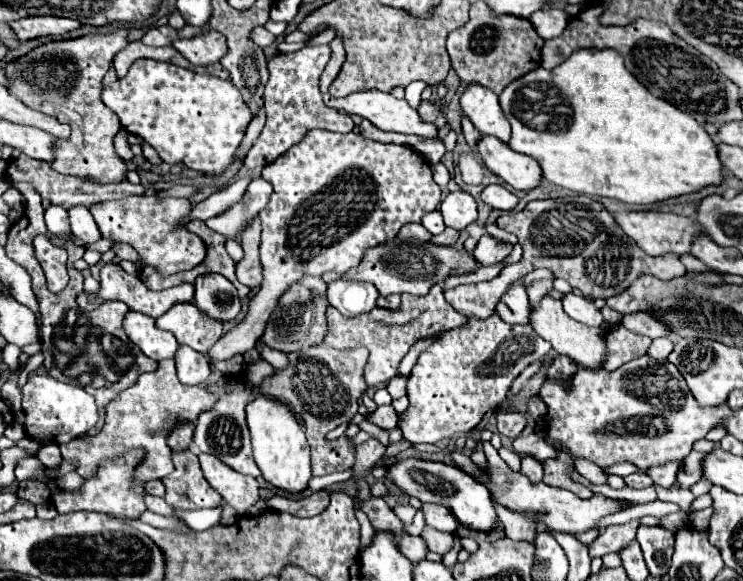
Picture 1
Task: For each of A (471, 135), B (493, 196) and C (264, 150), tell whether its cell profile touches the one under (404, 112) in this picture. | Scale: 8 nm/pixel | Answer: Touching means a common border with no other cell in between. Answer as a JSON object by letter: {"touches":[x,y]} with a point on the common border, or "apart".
{"A":"apart","B":"apart","C":{"touches":[333,107]}}

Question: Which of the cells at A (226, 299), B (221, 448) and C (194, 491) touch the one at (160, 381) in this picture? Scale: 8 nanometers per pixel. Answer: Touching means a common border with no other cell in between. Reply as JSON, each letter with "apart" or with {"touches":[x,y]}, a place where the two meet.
{"A":"apart","B":{"touches":[212,403]},"C":{"touches":[173,465]}}

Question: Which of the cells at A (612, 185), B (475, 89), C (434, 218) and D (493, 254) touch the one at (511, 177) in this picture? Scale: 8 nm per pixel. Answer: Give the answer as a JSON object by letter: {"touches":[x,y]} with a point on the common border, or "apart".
{"A":{"touches":[527,155]},"B":{"touches":[495,137]},"C":"apart","D":"apart"}

